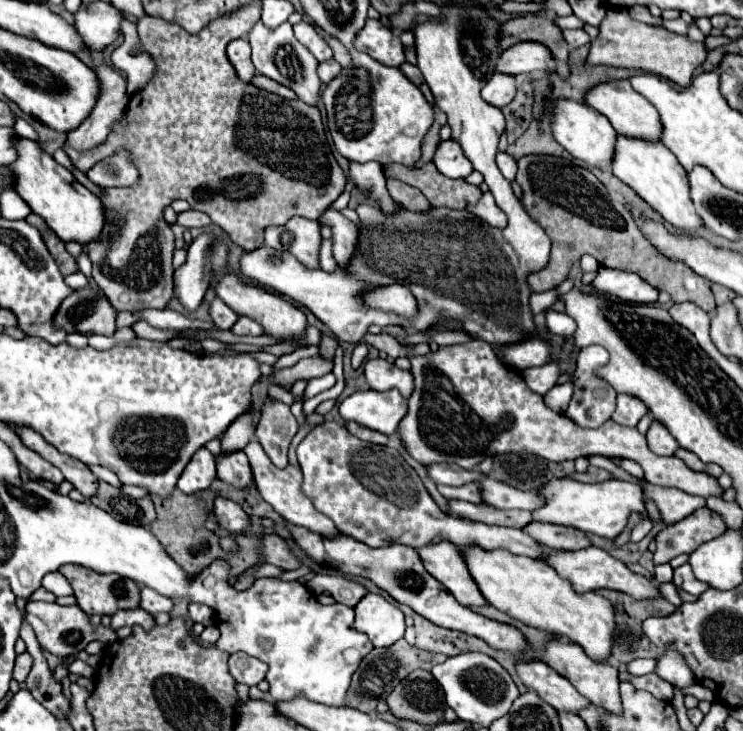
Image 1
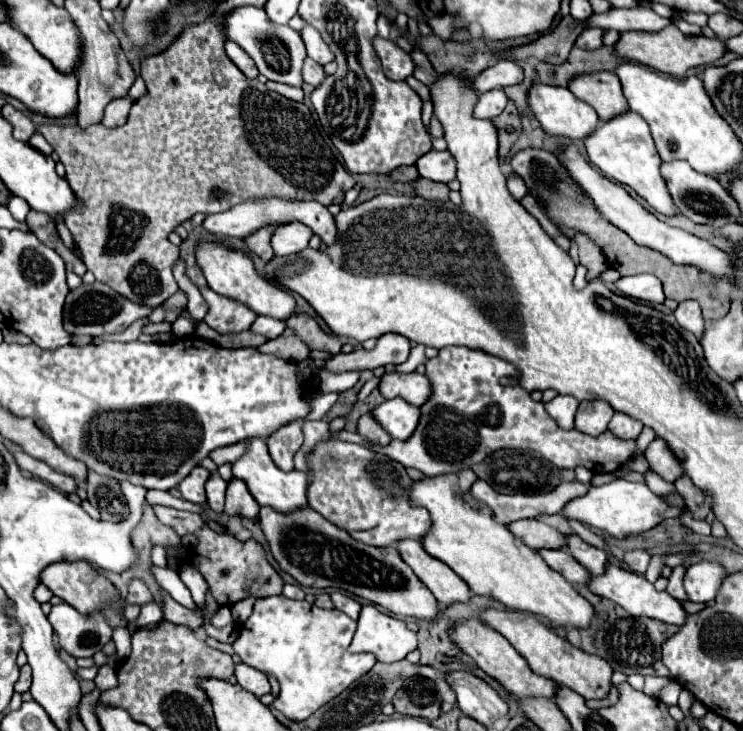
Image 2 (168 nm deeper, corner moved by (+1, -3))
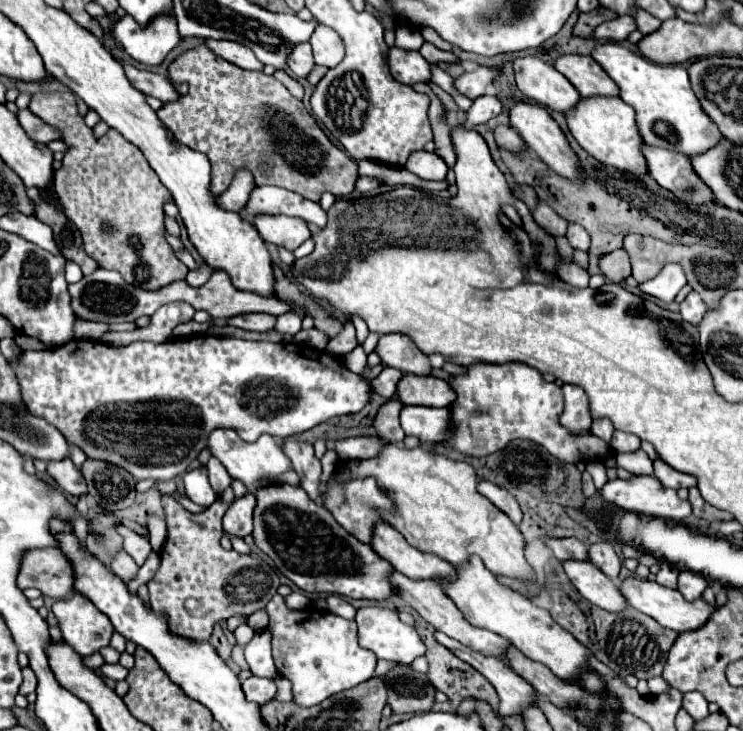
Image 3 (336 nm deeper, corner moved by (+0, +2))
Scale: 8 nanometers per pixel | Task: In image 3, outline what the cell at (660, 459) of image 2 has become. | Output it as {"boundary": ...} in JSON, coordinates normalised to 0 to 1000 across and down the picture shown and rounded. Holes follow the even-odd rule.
{"boundary":[[[888,625],[880,631],[880,650],[886,653],[886,658],[894,666],[902,666],[902,669],[915,669],[915,666],[937,663],[937,655],[931,650],[923,650],[923,647],[915,647],[915,644],[904,642],[899,633],[891,633]]]}

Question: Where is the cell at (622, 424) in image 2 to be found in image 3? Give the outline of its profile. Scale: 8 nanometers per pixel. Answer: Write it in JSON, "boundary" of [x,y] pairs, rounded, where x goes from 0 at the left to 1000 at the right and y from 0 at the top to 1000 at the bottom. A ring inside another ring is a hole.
{"boundary":[[[829,587],[826,595],[824,595],[821,609],[824,609],[824,614],[826,614],[829,620],[856,617],[856,614],[861,611],[861,601],[859,601],[856,595],[851,595],[851,592],[840,592],[840,590],[832,590],[832,587]]]}

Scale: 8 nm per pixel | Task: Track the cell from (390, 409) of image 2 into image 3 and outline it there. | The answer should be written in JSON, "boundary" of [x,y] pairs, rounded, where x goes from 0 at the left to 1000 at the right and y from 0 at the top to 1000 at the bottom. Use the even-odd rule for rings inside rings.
{"boundary":[[[541,554],[538,581],[546,595],[563,598],[568,606],[590,606],[606,590],[606,568],[600,560]]]}

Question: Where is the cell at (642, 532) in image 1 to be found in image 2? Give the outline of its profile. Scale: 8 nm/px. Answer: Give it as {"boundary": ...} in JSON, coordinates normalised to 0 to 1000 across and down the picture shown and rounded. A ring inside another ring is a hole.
{"boundary":[[[825,657],[812,665],[795,665],[795,670],[787,679],[769,684],[758,700],[763,709],[774,709],[790,717],[793,722],[820,728],[828,736],[841,736],[847,731],[865,731],[898,709],[917,706],[919,695],[903,692],[895,681],[879,676],[865,659]]]}

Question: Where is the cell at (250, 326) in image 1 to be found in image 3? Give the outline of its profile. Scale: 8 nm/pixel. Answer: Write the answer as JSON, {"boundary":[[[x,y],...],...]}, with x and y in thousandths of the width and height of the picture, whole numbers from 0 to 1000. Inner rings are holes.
{"boundary":[[[382,428],[382,431],[374,431],[371,434],[371,445],[369,450],[377,453],[377,456],[401,456],[404,453],[404,442],[406,442],[406,434],[396,431],[396,428]]]}

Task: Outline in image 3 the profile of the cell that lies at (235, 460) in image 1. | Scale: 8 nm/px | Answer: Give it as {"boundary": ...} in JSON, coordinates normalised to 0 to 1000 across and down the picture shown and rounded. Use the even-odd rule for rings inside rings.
{"boundary":[[[331,674],[323,683],[315,683],[301,705],[301,726],[320,735],[336,732],[342,694],[345,694],[345,680],[339,674]]]}

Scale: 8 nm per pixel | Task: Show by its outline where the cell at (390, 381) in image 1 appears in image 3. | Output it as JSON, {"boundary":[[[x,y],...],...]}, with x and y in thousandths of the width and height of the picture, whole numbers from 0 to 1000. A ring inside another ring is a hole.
{"boundary":[[[546,510],[536,521],[533,540],[546,554],[573,554],[573,557],[603,557],[614,546],[611,532],[603,521],[581,513],[555,513]]]}

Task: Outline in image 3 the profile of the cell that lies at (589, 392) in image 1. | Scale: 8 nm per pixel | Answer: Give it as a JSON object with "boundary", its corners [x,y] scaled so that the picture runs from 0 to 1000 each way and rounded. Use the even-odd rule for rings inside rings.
{"boundary":[[[813,570],[813,573],[799,573],[794,590],[797,590],[799,595],[821,603],[821,598],[824,598],[824,592],[826,592],[826,581],[824,581],[824,576],[816,573],[816,570]]]}

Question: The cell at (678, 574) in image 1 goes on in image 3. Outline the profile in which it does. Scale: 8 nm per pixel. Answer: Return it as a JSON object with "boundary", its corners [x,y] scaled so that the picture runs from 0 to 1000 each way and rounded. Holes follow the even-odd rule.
{"boundary":[[[891,767],[888,773],[888,781],[883,784],[883,795],[894,803],[902,803],[902,806],[910,806],[910,798],[913,798],[913,776],[899,770],[899,767]]]}

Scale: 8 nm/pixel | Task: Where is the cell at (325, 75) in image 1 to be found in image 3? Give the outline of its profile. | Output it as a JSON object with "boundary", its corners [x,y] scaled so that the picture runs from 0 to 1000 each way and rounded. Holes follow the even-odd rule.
{"boundary":[[[404,59],[401,64],[396,64],[396,70],[390,73],[388,81],[388,92],[393,94],[393,100],[398,105],[415,105],[417,97],[423,94],[423,78],[417,70],[417,59]]]}

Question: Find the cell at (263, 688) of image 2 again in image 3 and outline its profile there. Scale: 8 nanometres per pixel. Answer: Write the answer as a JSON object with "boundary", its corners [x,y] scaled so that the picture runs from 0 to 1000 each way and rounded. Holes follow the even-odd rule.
{"boundary":[[[334,926],[331,932],[326,932],[326,943],[331,948],[334,959],[342,959],[347,964],[355,964],[361,959],[369,956],[371,951],[371,937],[366,929],[353,929],[353,926]]]}

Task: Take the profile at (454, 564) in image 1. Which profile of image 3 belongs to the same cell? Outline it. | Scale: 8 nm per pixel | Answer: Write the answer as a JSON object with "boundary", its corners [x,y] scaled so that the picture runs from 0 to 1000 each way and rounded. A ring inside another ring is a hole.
{"boundary":[[[509,715],[503,724],[503,737],[498,743],[503,754],[525,767],[533,781],[541,781],[552,792],[606,792],[611,795],[614,776],[603,767],[568,756],[560,748],[549,746],[544,732],[533,726],[525,715]]]}

